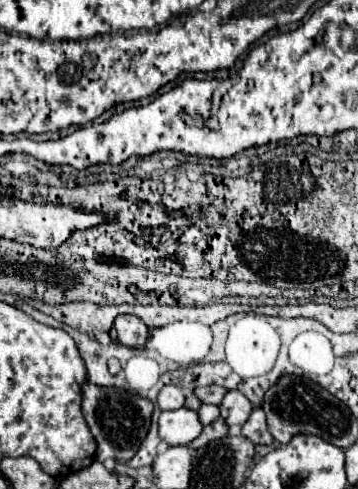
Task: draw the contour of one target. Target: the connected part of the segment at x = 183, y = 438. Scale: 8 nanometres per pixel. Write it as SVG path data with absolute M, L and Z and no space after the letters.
M187 407L175 411L163 411L159 417L159 437L169 445L189 445L203 431L199 413Z

